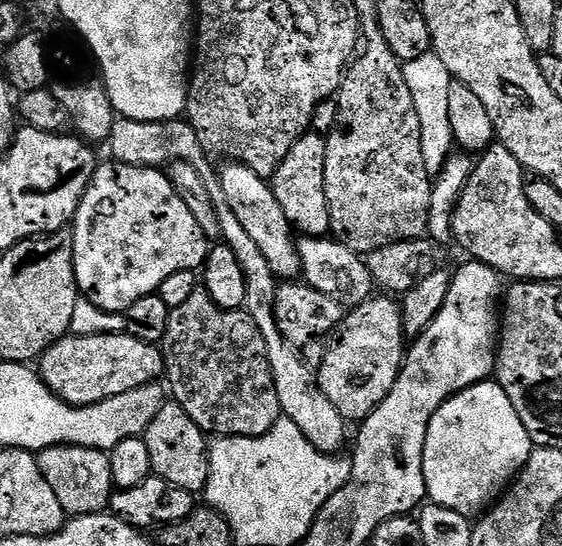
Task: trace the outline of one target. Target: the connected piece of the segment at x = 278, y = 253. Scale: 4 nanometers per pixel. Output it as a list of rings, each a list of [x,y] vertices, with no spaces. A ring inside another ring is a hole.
[[[230,162],[226,165],[228,166],[225,169],[221,169],[220,177],[232,212],[239,217],[240,224],[247,230],[248,236],[259,245],[260,252],[267,257],[268,268],[272,268],[274,277],[279,280],[297,279],[302,269],[302,262],[293,236],[294,229],[285,216],[280,202],[276,200],[273,187],[267,179],[242,163]]]

